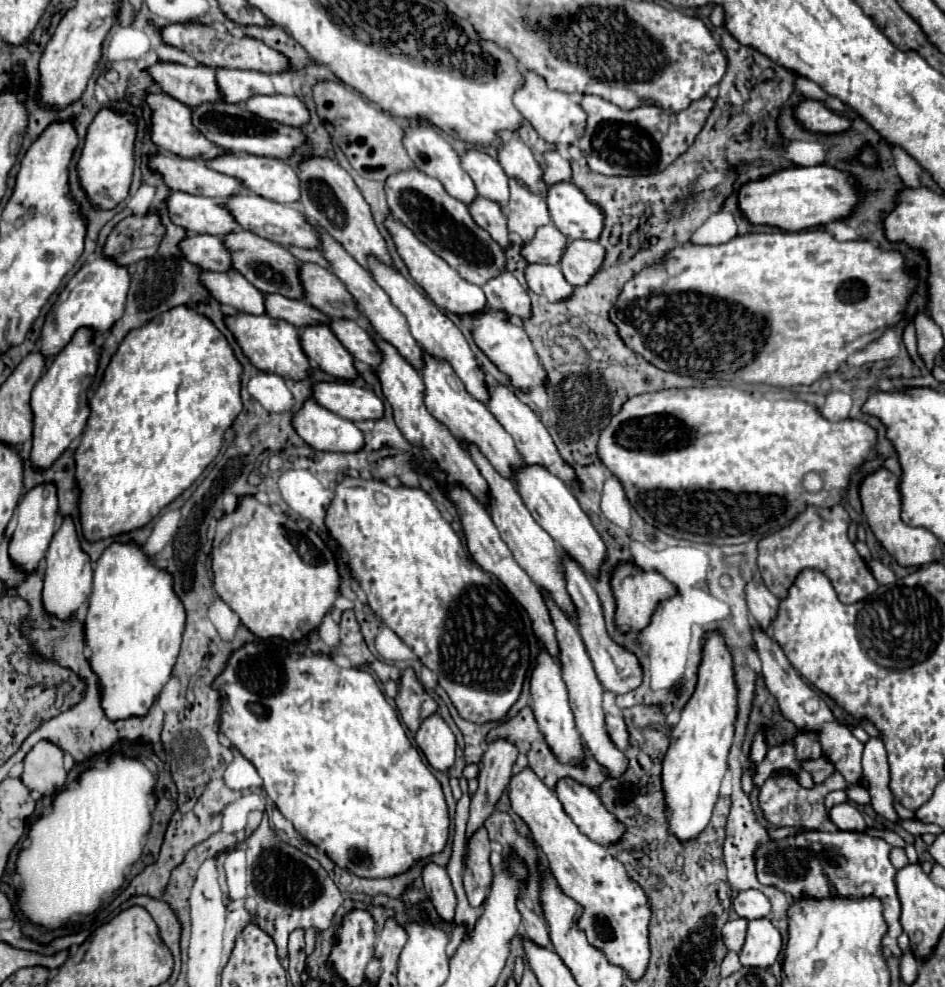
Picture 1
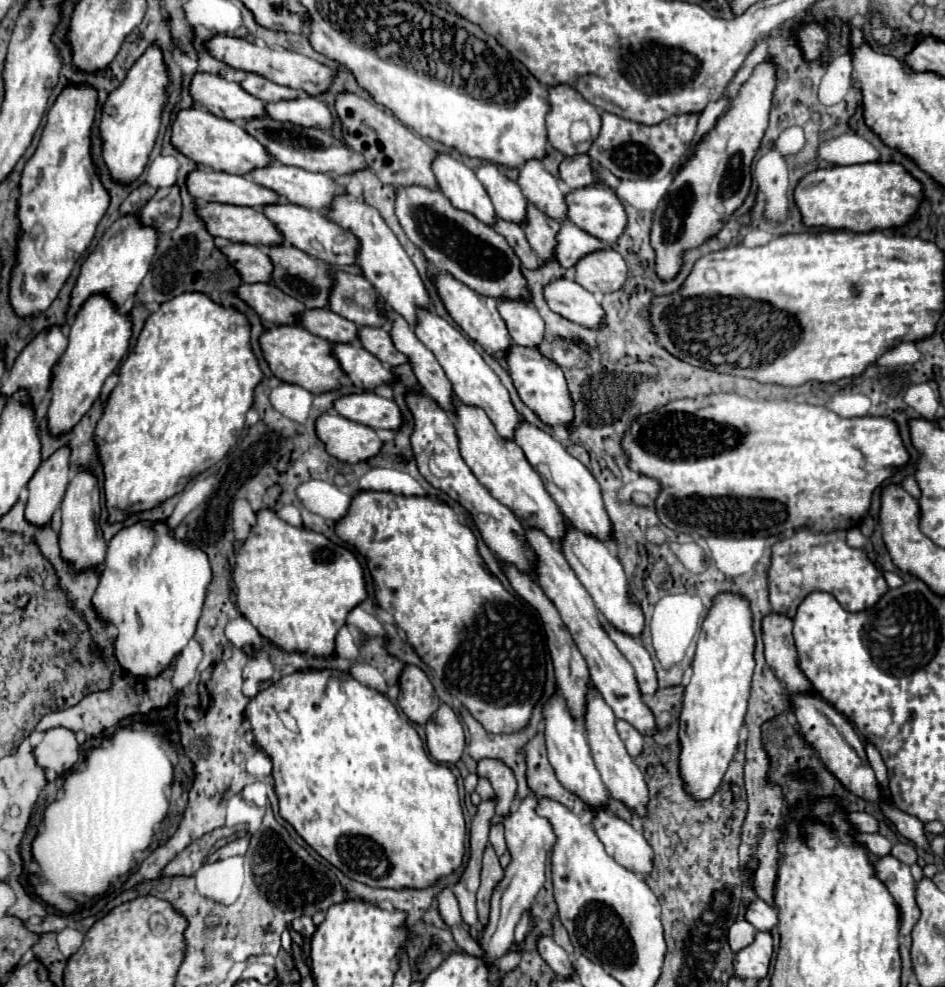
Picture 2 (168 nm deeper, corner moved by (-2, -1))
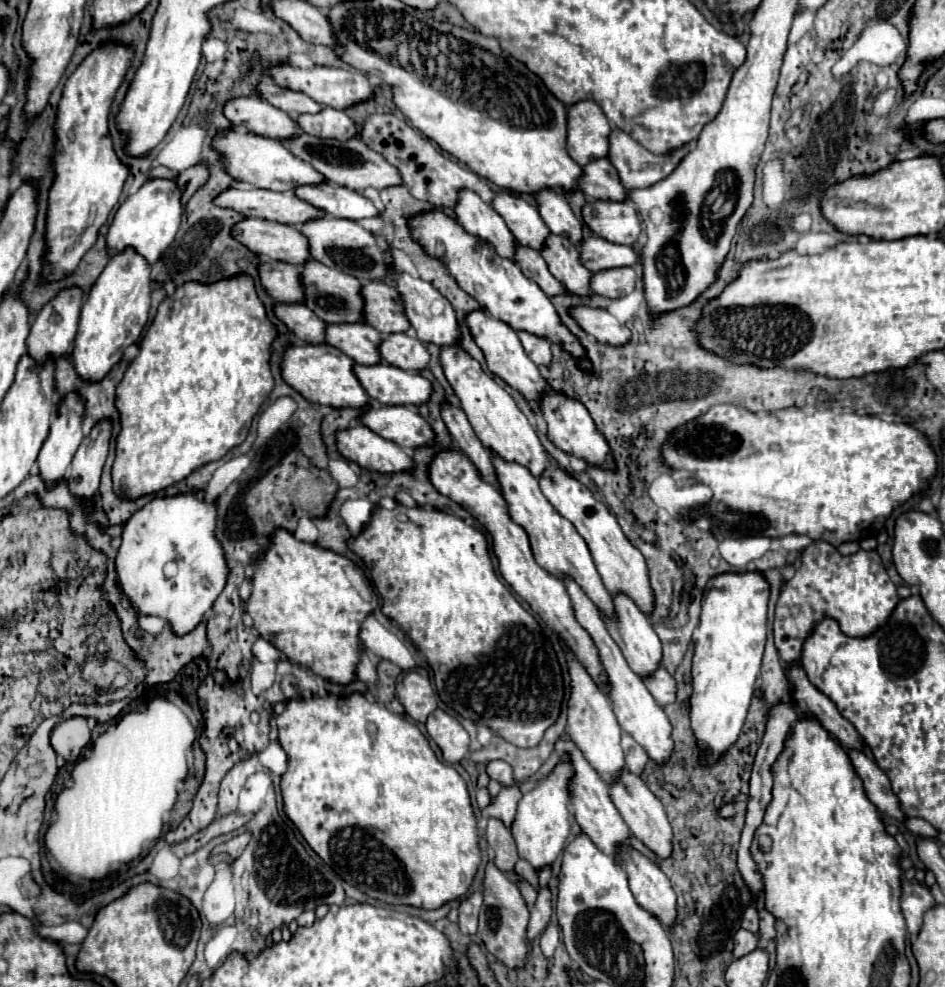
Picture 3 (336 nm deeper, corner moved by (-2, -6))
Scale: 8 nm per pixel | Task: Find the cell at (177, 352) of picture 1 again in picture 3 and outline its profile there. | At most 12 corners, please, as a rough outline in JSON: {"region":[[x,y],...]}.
{"region":[[237,273],[165,297],[117,385],[129,499],[241,445],[277,327]]}

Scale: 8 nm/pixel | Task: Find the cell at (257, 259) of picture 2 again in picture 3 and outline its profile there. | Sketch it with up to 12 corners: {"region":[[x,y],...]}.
{"region":[[271,259],[261,283],[277,303],[303,303],[299,267]]}

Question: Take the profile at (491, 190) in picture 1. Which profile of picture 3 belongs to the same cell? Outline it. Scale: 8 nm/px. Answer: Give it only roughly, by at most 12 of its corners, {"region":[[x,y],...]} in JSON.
{"region":[[497,193],[493,209],[519,245],[543,249],[549,229],[515,193]]}

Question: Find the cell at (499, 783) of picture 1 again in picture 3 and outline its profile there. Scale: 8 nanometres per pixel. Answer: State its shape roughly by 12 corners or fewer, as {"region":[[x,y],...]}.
{"region":[[481,891],[461,901],[459,929],[477,933],[477,915],[483,905]]}

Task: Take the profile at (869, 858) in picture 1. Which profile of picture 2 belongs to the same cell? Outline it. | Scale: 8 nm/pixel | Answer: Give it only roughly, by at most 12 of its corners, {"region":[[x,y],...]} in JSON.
{"region":[[887,854],[875,874],[895,898],[901,936],[919,918],[915,880],[909,866]]}

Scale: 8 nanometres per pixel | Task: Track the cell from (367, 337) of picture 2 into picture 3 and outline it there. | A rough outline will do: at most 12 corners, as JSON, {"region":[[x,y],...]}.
{"region":[[407,333],[387,335],[383,361],[405,371],[429,363],[427,347]]}

